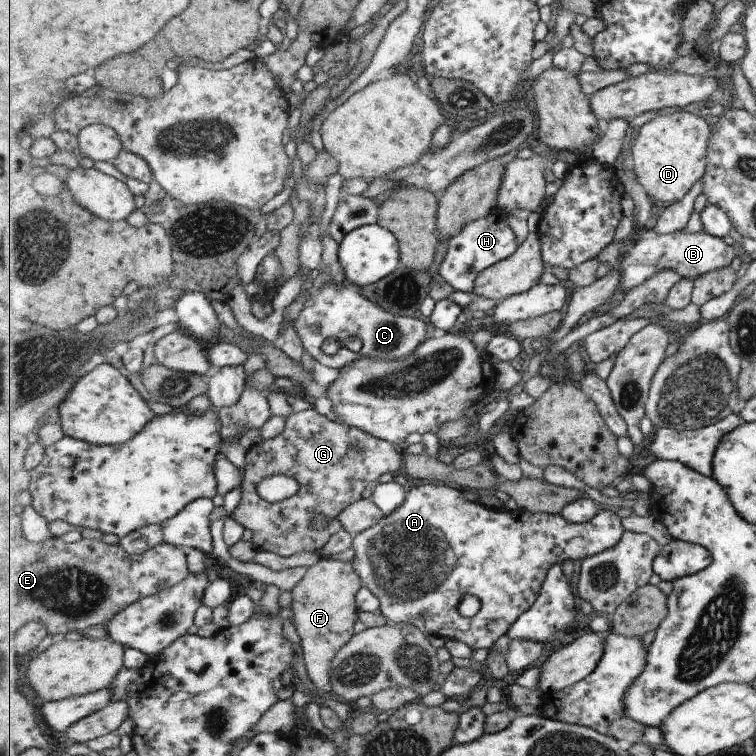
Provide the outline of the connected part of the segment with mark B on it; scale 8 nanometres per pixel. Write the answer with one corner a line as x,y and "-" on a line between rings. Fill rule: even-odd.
655,228
635,229
633,232
620,241
613,241
598,256
600,262
609,264
612,268
619,268
620,278
618,282
618,292
625,297
634,288
641,286
658,272
664,270
675,271
685,279
693,281
707,273
727,268
733,260
738,246
729,245
725,240
709,234
705,230
696,233
678,230
673,234
659,234
-
627,242
632,242
632,246
625,251

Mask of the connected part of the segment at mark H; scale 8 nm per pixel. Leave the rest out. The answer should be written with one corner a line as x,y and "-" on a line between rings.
496,211
467,225
461,233
451,237
447,244
447,253
440,263
439,274
455,291
472,294
474,286
477,285
478,276
483,271
518,252
517,240
513,230
507,224
507,217

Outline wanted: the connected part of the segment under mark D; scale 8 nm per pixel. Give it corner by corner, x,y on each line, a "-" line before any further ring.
682,110
672,114
656,116
653,120
640,127
639,133
633,144
632,156
634,161
635,176
650,197
661,202
679,202
696,185
696,182
703,178
708,167
708,146
712,126
703,118
703,111

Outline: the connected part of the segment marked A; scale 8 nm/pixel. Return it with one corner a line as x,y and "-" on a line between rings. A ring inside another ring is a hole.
433,482
409,490
405,502
395,512
353,538
351,549
356,553
353,564
357,572
365,586
380,598
380,610
389,622
416,624
428,636
461,641
471,650
488,650
538,600
553,568
565,560
582,561
613,548
625,532
619,516
610,510
600,510
586,523
572,523
561,513
529,513
513,506
492,509
469,500
462,489
-
469,593
479,598
481,607
477,614
466,618
459,614
457,606
-
423,612
430,614
429,620
421,618

